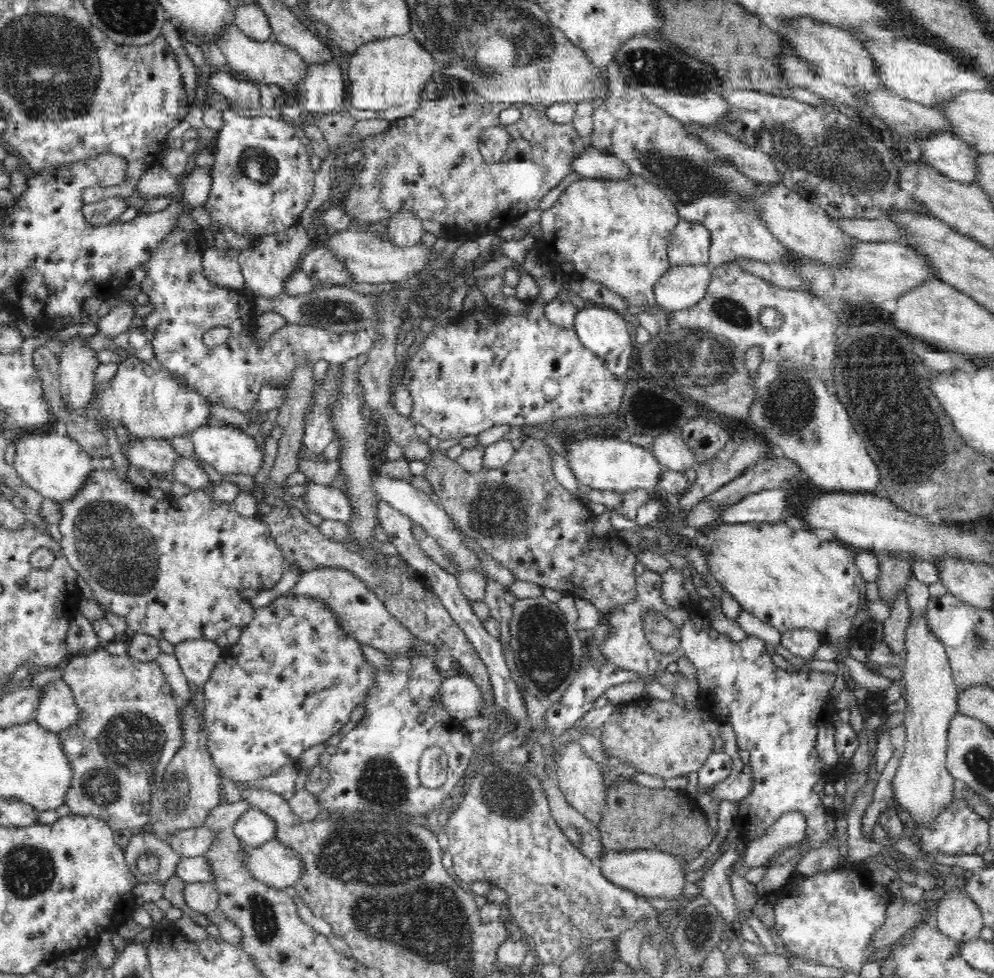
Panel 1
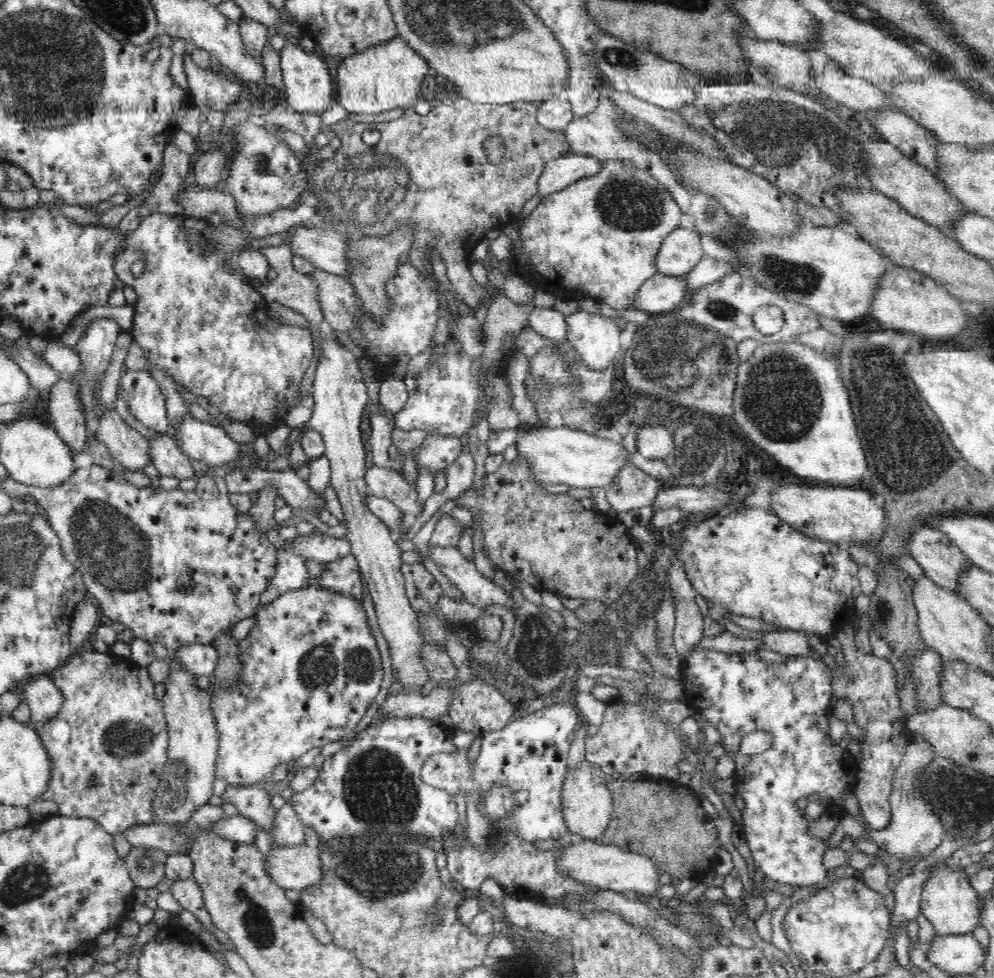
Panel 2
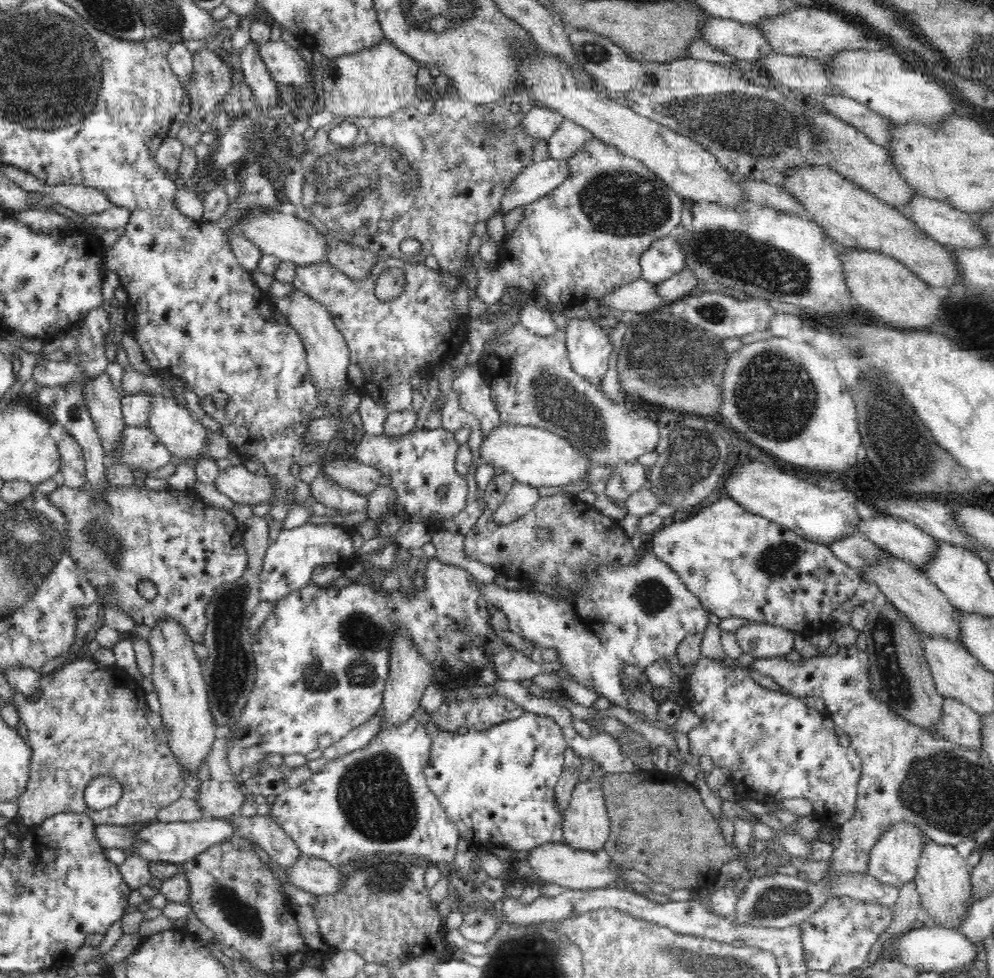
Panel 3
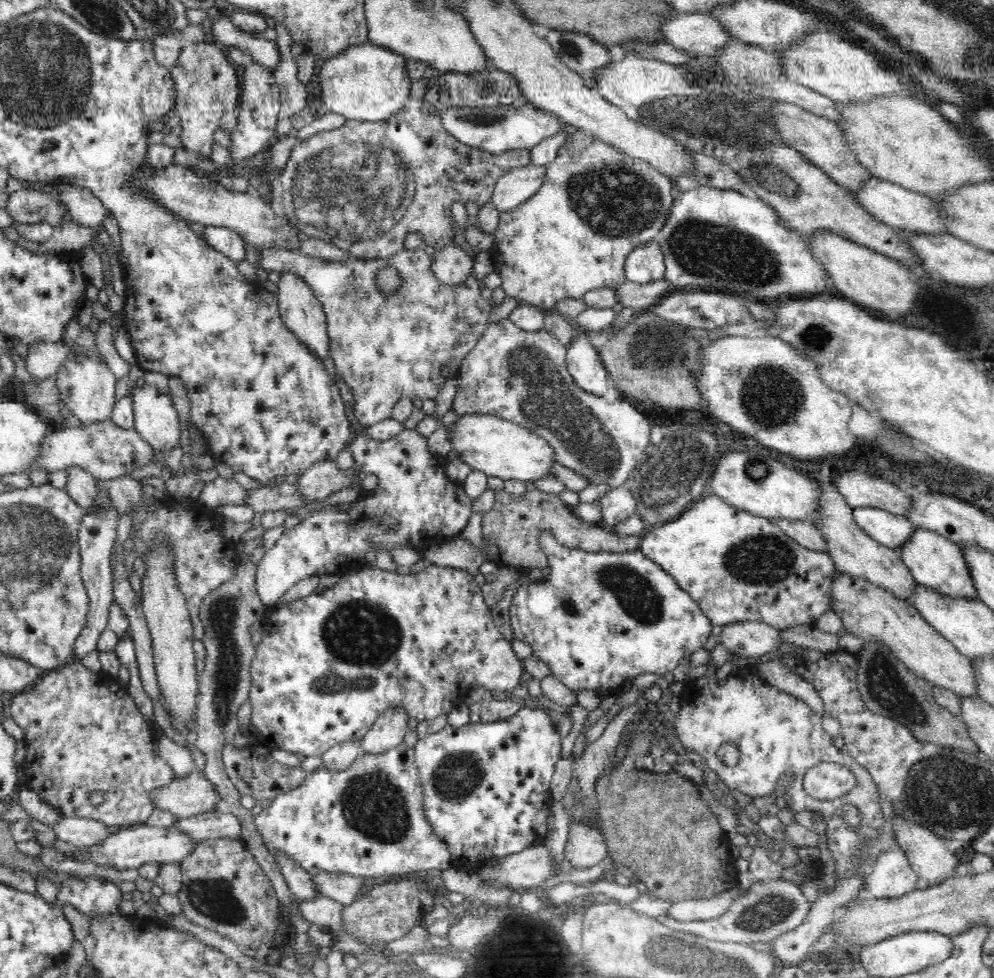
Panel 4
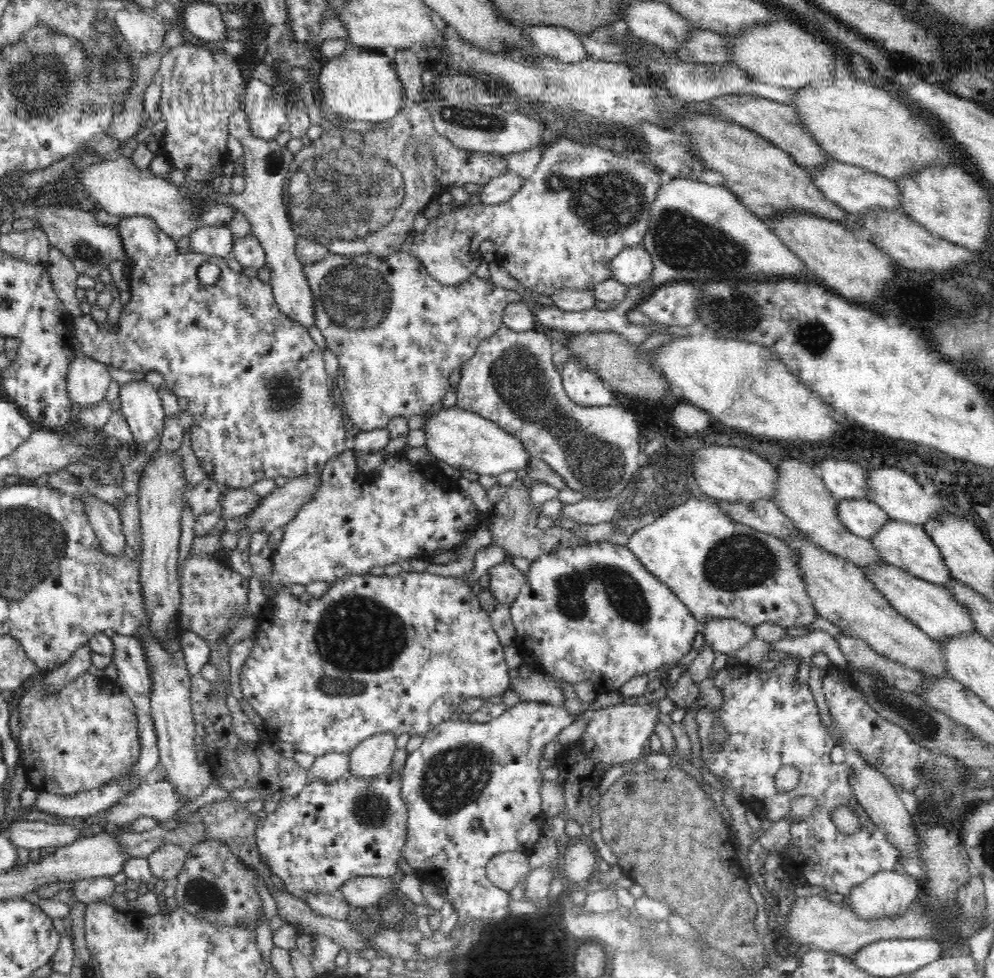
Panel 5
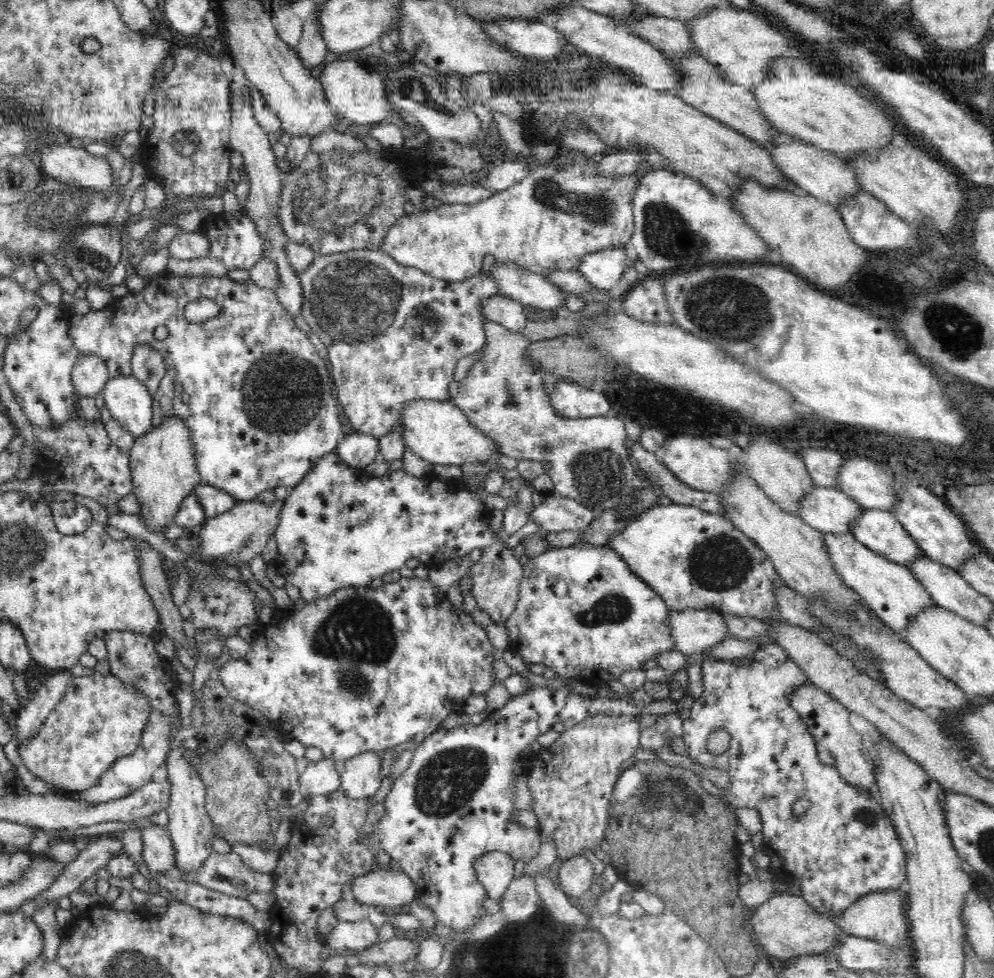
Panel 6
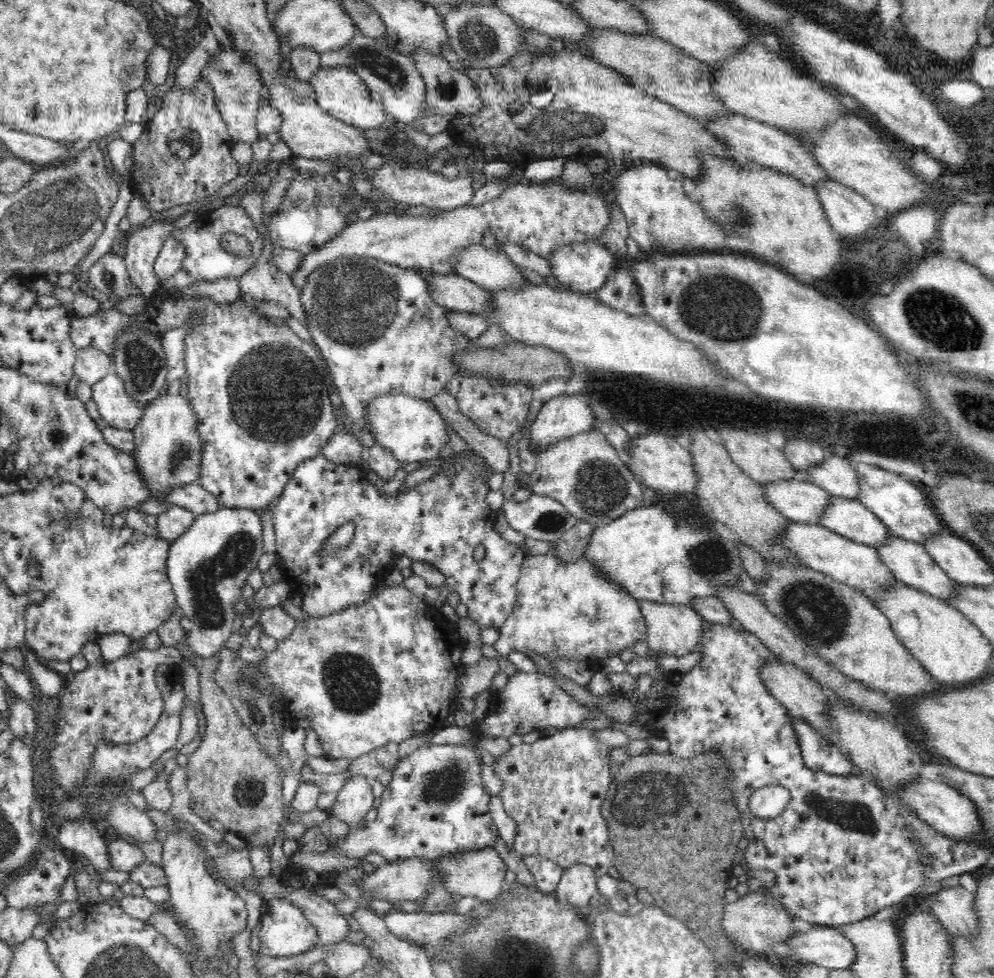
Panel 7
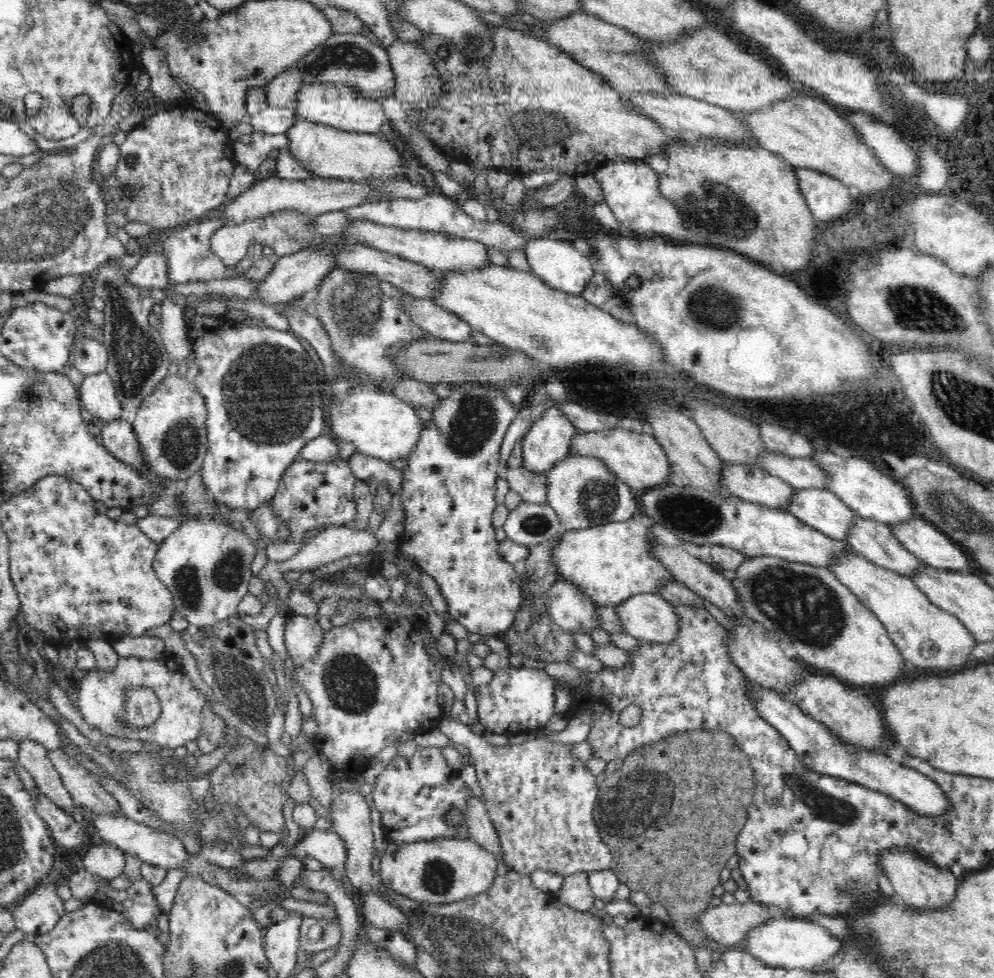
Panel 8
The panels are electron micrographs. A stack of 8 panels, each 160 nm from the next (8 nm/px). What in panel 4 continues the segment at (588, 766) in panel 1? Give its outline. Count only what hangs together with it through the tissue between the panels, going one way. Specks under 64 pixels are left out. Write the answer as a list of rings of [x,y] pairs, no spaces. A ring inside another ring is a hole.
[[[574,822],[570,825],[568,835],[564,858],[575,868],[594,868],[607,857],[607,844],[600,830]]]

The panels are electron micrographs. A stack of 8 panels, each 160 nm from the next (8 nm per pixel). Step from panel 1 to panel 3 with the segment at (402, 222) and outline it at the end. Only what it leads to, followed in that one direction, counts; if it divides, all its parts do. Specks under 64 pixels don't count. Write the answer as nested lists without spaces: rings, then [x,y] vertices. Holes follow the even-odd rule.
[[[326,238],[329,254],[326,261],[350,278],[366,278],[376,265],[379,256],[360,247]]]

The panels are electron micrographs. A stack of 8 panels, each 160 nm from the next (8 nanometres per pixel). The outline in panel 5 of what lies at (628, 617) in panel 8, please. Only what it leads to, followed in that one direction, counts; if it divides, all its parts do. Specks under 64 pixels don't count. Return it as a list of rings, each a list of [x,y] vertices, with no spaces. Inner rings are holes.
[[[738,619],[698,621],[696,634],[698,634],[698,645],[706,644],[715,652],[727,655],[740,650],[754,638],[752,626],[740,622]]]

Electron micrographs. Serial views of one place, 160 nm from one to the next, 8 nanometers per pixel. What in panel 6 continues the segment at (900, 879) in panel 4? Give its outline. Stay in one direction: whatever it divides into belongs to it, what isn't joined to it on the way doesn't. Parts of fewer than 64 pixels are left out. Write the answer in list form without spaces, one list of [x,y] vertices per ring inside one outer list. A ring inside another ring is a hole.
[[[888,891],[887,893],[872,893],[857,900],[840,916],[834,918],[834,923],[842,929],[842,934],[870,939],[884,944],[888,949],[910,949],[908,938],[908,919],[905,910],[906,894],[902,891]]]

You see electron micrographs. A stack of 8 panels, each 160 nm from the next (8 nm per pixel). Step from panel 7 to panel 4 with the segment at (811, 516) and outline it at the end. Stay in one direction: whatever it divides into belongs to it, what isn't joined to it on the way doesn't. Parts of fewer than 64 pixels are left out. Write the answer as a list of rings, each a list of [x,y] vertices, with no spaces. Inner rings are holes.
[[[872,506],[853,507],[852,516],[866,534],[888,548],[900,548],[915,530],[904,517]]]

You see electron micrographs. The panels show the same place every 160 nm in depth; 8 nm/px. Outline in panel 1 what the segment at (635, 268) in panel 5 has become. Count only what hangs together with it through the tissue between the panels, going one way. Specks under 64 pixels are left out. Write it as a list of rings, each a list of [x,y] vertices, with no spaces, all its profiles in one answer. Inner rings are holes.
[[[680,218],[669,236],[668,253],[671,264],[707,264],[712,245],[710,229]]]

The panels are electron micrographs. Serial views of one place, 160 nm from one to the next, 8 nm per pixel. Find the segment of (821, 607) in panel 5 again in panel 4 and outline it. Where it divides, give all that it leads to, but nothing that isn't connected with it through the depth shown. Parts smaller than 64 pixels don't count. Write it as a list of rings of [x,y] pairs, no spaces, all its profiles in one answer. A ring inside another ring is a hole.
[[[844,572],[831,577],[831,610],[842,621],[846,632],[863,640],[864,643],[880,643],[890,649],[910,671],[924,677],[931,685],[946,688],[960,696],[977,696],[976,676],[972,660],[958,652],[946,637],[940,635],[914,606],[893,596],[877,584],[855,578]]]

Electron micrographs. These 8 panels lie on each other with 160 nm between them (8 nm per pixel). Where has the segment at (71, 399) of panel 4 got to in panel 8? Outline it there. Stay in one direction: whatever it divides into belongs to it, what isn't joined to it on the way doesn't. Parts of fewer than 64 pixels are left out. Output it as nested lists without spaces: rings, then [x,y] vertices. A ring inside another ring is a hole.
[[[80,333],[71,348],[73,365],[83,375],[96,375],[106,370],[109,354],[98,340]]]

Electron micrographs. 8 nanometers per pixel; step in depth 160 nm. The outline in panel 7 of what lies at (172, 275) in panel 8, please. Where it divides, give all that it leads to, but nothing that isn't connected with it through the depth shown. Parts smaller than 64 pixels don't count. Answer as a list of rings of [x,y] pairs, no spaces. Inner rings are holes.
[[[234,201],[218,209],[200,211],[194,222],[190,222],[186,228],[174,228],[168,237],[176,239],[178,243],[184,245],[186,257],[182,262],[181,269],[184,269],[196,281],[210,282],[220,278],[240,279],[242,275],[248,274],[258,264],[263,252],[263,243],[254,221],[248,216],[246,209]],[[228,231],[235,232],[248,240],[251,246],[250,256],[233,256],[220,247],[220,238],[222,238],[222,234],[226,234]]]

